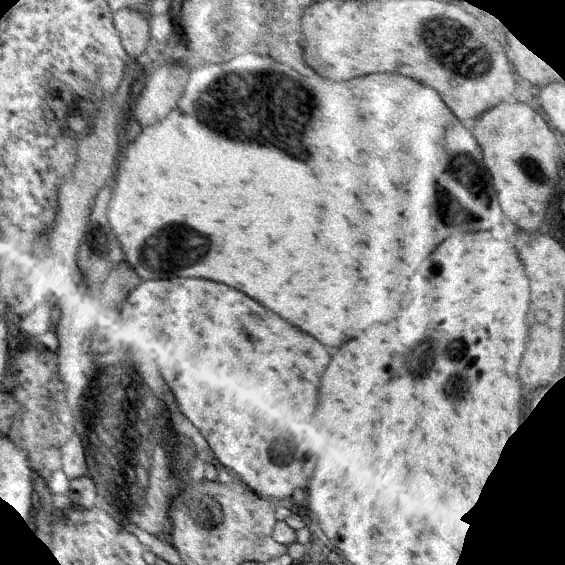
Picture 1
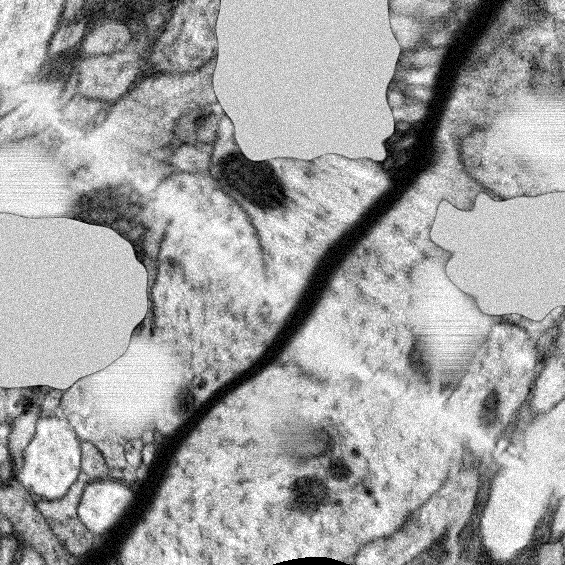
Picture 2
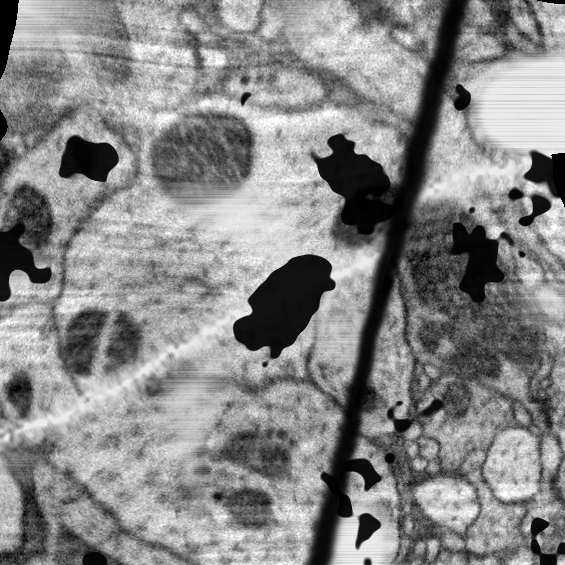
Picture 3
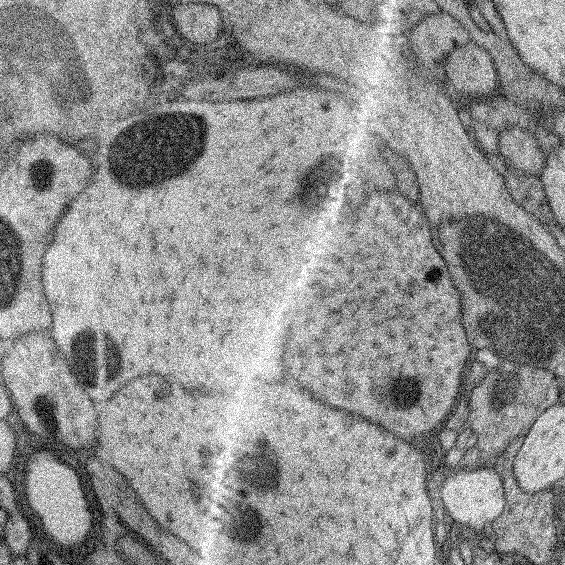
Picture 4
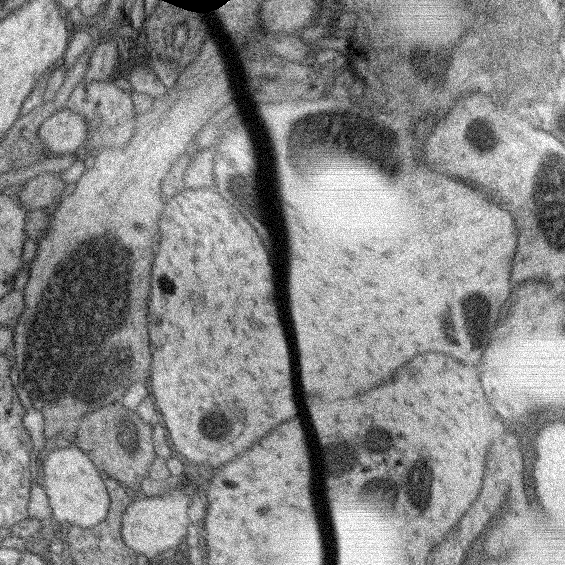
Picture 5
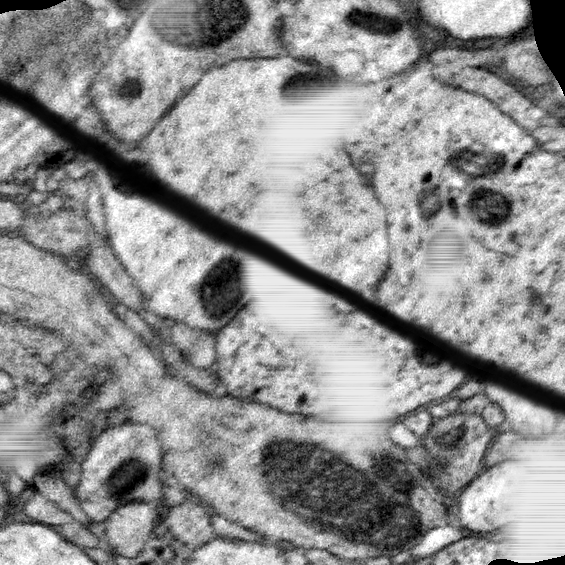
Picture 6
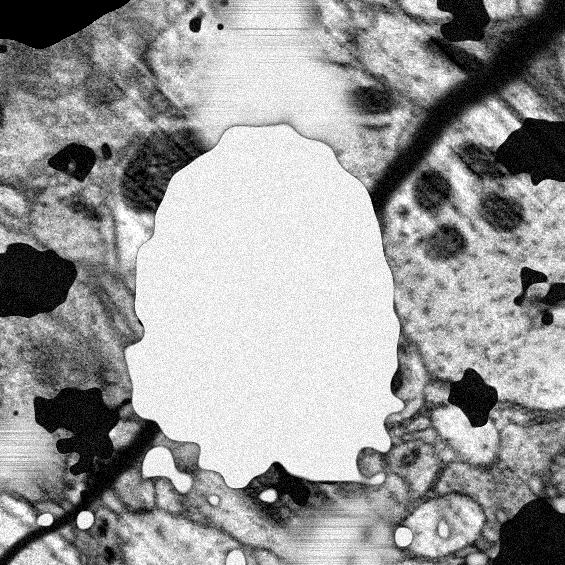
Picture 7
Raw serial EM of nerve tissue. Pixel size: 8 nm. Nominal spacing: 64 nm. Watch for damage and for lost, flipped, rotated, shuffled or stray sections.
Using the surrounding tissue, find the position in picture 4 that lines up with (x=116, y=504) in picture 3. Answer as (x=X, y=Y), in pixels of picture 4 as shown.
(x=150, y=493)

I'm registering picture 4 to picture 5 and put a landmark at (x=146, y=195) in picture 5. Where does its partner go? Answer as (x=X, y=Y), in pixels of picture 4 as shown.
(x=426, y=189)

